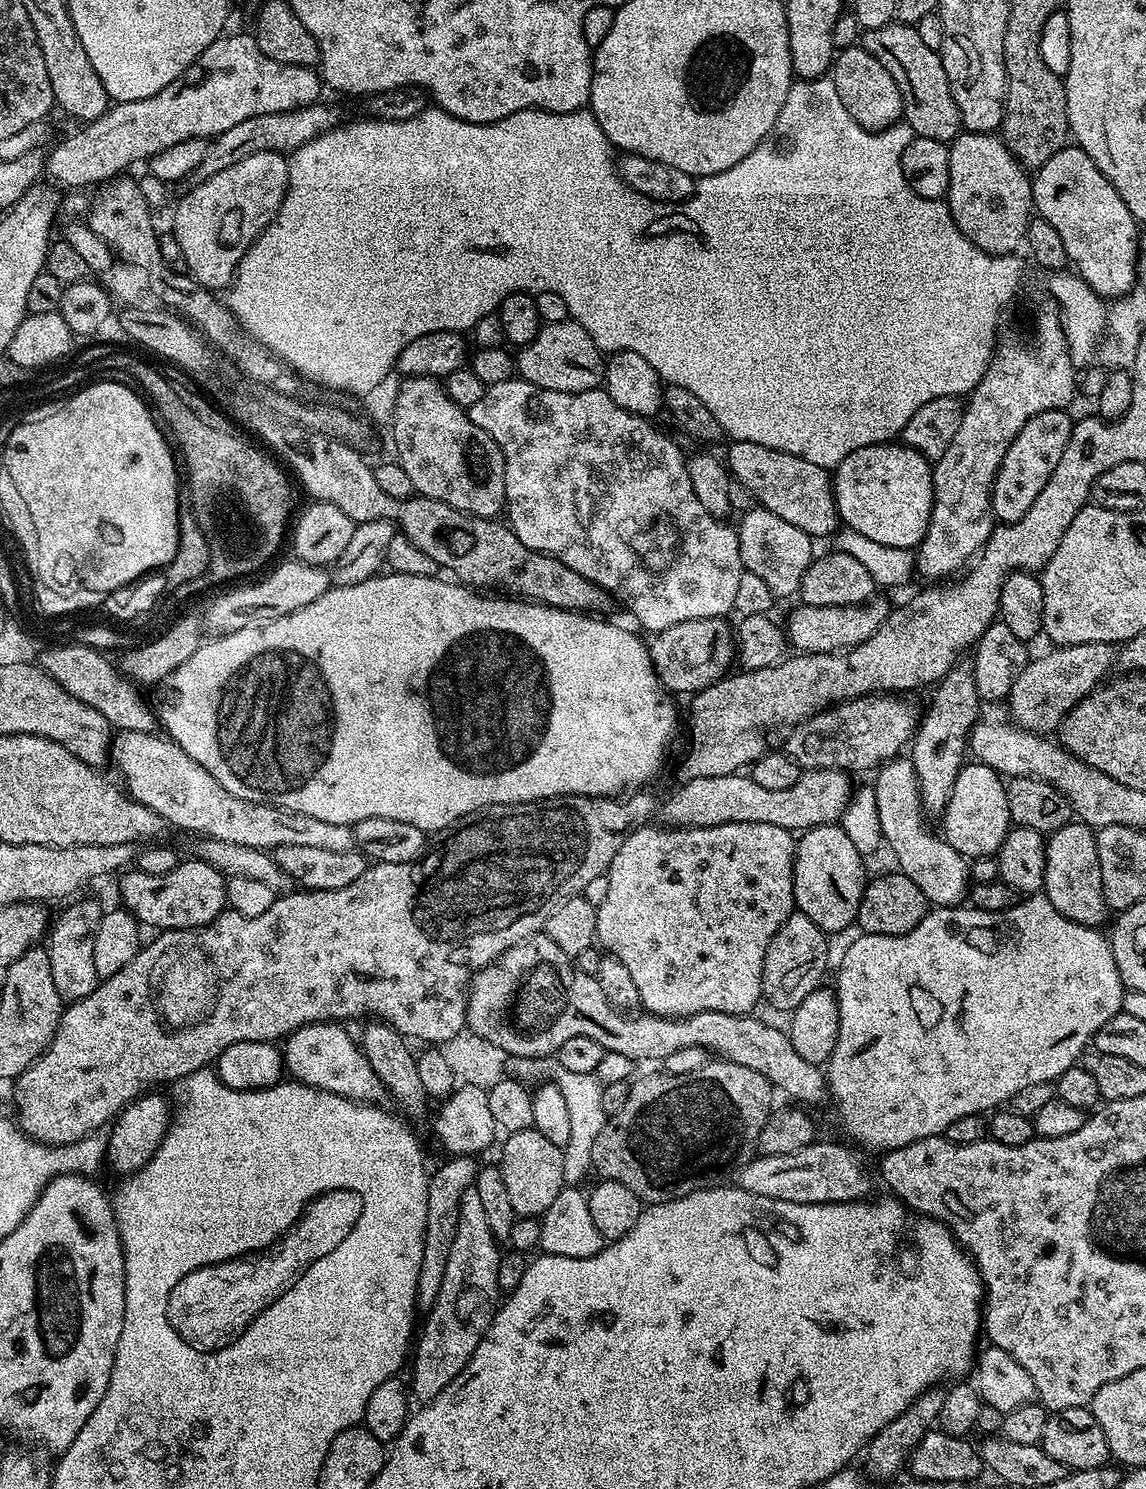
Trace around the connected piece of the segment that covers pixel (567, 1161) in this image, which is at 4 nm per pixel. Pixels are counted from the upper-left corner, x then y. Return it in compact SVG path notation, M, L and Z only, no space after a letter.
M519 1056L518 1059L512 1060L508 1064L508 1070L514 1072L514 1079L522 1080L527 1084L550 1081L564 1094L568 1104L568 1112L571 1114L571 1134L569 1142L564 1147L563 1180L565 1185L581 1185L588 1172L591 1173L594 1141L602 1132L602 1126L607 1120L602 1105L601 1090L603 1085L594 1074L571 1073L552 1056Z

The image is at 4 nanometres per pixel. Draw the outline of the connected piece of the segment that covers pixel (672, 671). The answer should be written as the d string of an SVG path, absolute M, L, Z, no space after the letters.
M723 617L690 619L653 635L648 644L651 662L667 691L695 694L724 678L736 656L734 632L726 623Z

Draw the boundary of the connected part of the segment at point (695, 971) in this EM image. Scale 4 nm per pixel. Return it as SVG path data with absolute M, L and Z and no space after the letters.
M734 822L709 828L665 828L641 826L631 832L622 842L618 854L614 854L614 862L610 862L606 873L608 885L604 888L604 901L599 901L596 910L596 939L605 953L617 956L630 970L634 978L634 986L638 986L638 994L643 1011L654 1016L670 1016L679 1018L699 1012L721 1012L731 1016L743 1016L751 1013L756 1003L761 1003L764 987L762 986L762 966L766 962L766 950L770 946L770 938L778 934L778 926L790 918L796 908L794 898L794 878L792 863L796 861L796 840L793 833L782 830L782 826L766 826L766 822Z

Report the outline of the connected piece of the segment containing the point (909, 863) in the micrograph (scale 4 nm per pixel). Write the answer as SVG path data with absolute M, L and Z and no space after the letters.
M899 756L887 761L876 775L874 787L882 837L898 862L897 869L922 890L931 905L957 907L970 890L970 864L941 835L934 835L926 828L920 787L911 759Z

